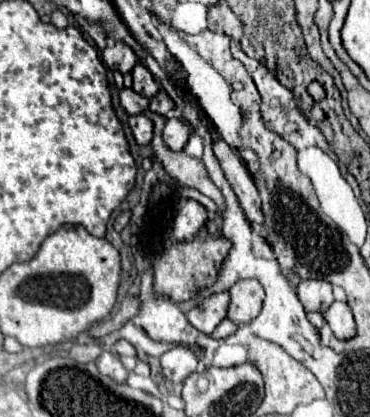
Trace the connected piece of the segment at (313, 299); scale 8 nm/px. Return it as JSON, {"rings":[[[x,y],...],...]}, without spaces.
{"rings":[[[306,278],[300,280],[298,284],[298,298],[304,304],[304,310],[316,310],[316,312],[326,312],[330,304],[334,302],[332,298],[332,284],[322,278]]]}

